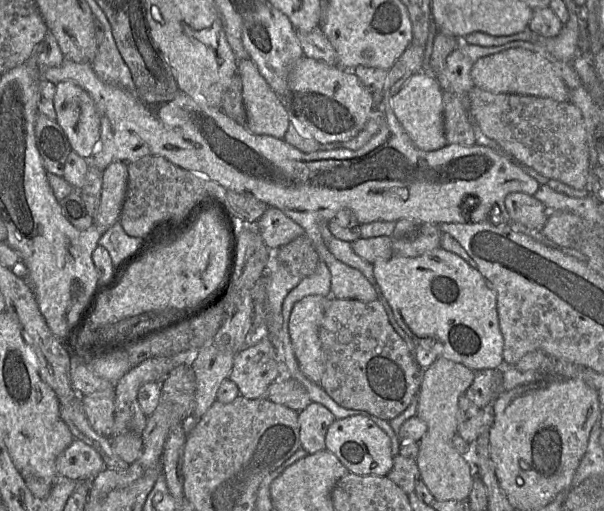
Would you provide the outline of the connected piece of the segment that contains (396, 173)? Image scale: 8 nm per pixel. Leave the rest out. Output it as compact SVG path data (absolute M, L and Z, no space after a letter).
M411 42L387 70L382 88L382 101L378 106L383 116L383 123L380 130L362 148L357 151L334 149L312 153L303 153L283 139L256 135L245 125L229 118L221 109L212 108L206 103L197 103L182 92L178 92L168 102L146 105L134 92L102 81L90 63L74 62L64 58L59 66L45 70L44 79L54 84L73 81L93 99L100 118L100 140L88 160L89 164L104 171L108 165L116 161L132 163L145 156L162 157L182 169L218 183L227 190L252 196L269 207L277 208L304 229L318 252L319 259L325 261L331 273L331 297L370 302L377 299L373 285L359 270L340 262L327 249L321 237L321 224L328 223L333 218L337 218L343 226L361 225L373 221L395 222L400 219L409 219L419 224L481 221L510 224L512 222L504 206L505 197L510 193L533 196L538 189L541 189L533 178L517 166L519 163L487 147L446 144L436 151L427 152L413 144L395 117L390 101L413 75L422 71L423 66L425 66L424 47Z

